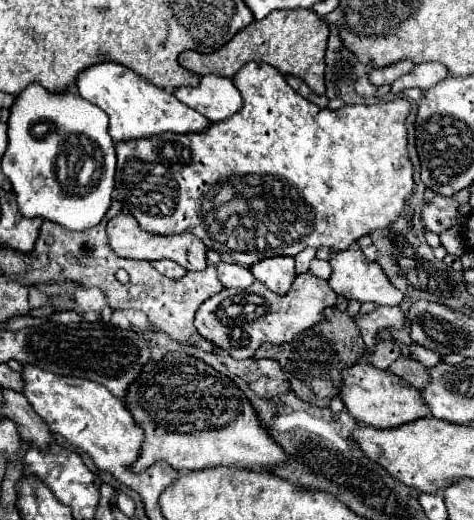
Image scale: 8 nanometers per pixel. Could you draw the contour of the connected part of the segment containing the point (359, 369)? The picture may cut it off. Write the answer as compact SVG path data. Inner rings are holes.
M354 364L346 370L346 386L340 390L346 410L362 424L376 428L398 428L406 422L430 416L430 410L418 388L410 386L392 372L378 370L372 364Z

